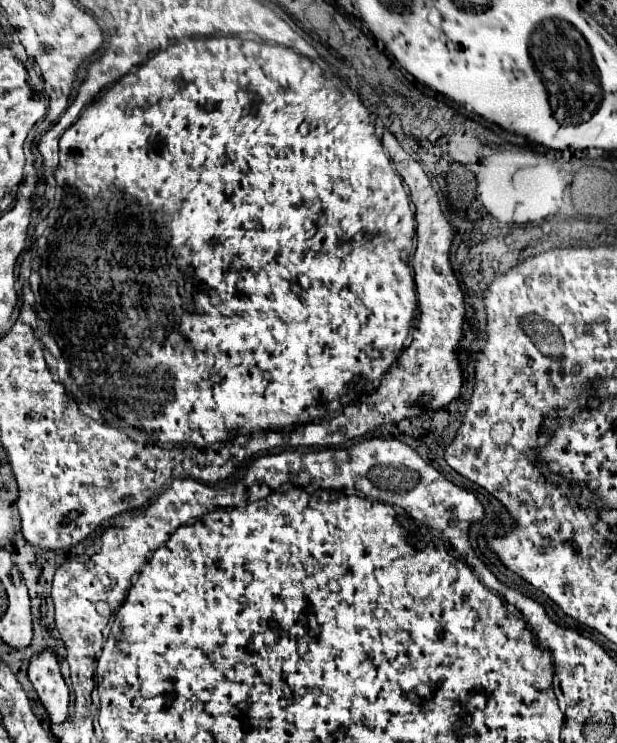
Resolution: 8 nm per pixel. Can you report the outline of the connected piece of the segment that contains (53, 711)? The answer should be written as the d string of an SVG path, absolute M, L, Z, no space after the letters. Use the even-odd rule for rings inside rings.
M44 651L32 657L28 667L28 677L40 697L40 703L48 713L50 723L54 725L64 723L70 717L68 713L70 697L56 655L52 651Z

